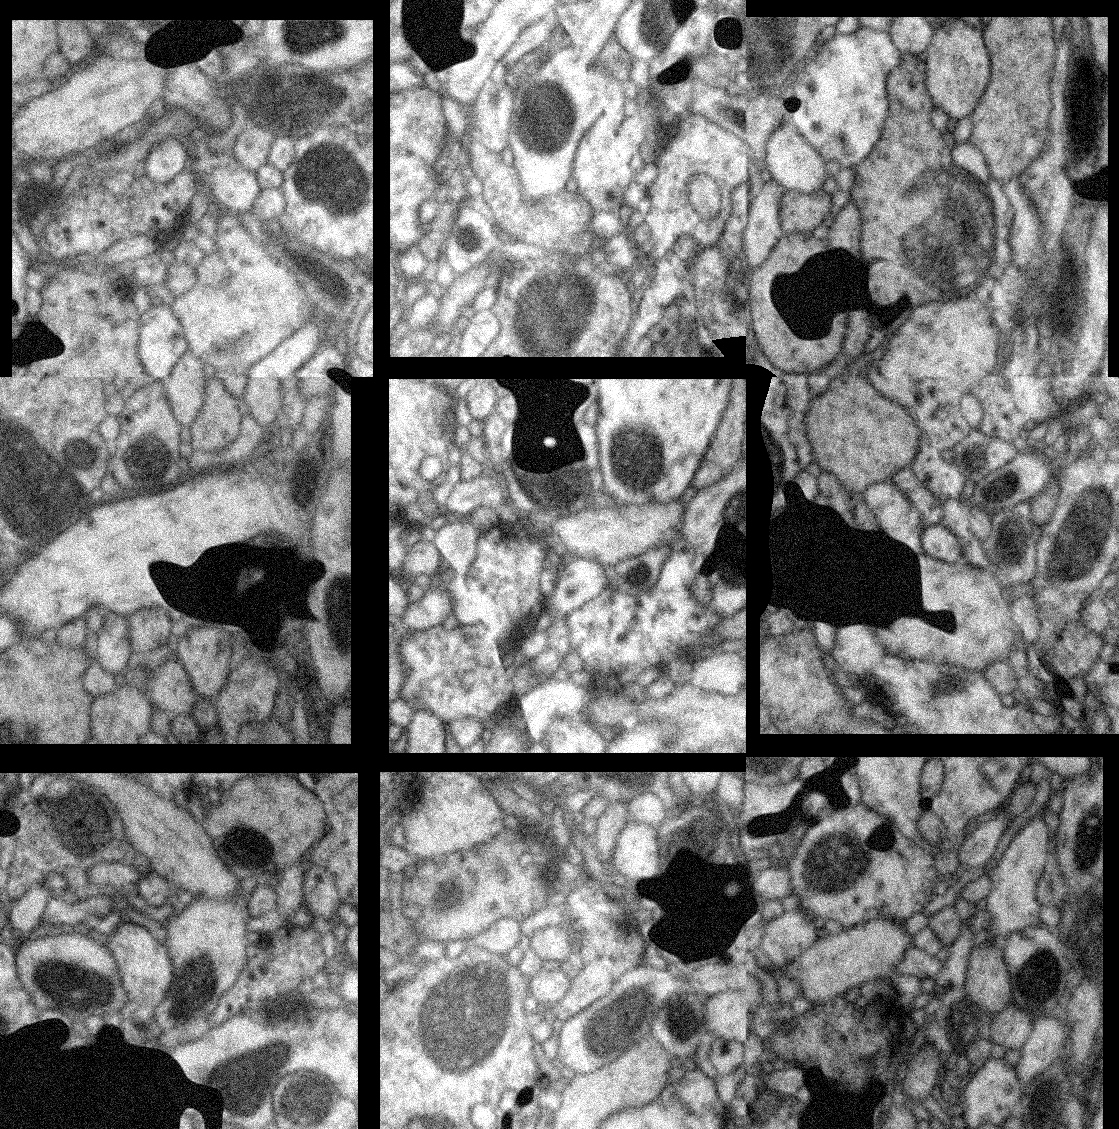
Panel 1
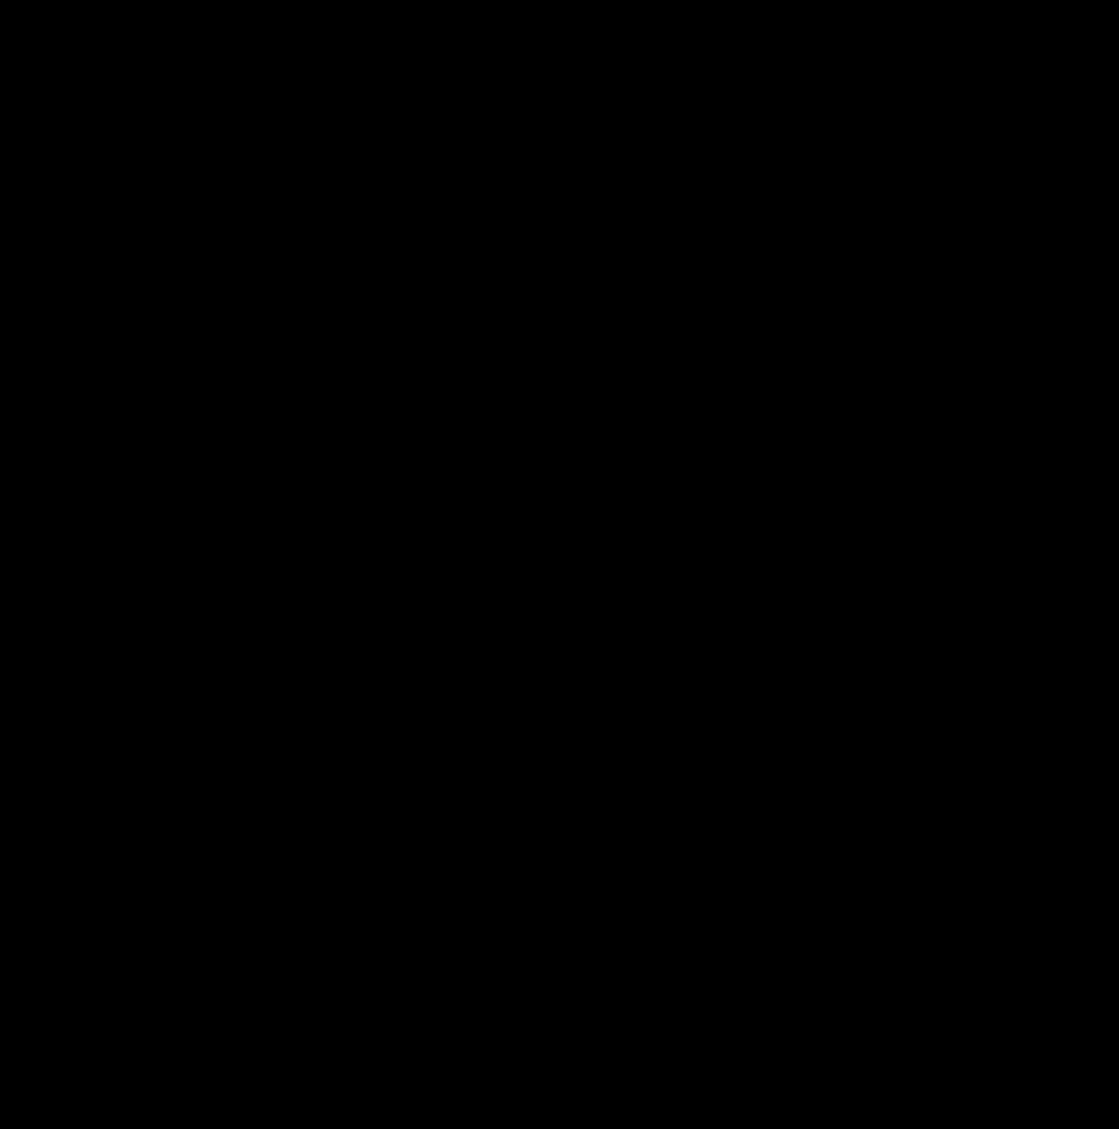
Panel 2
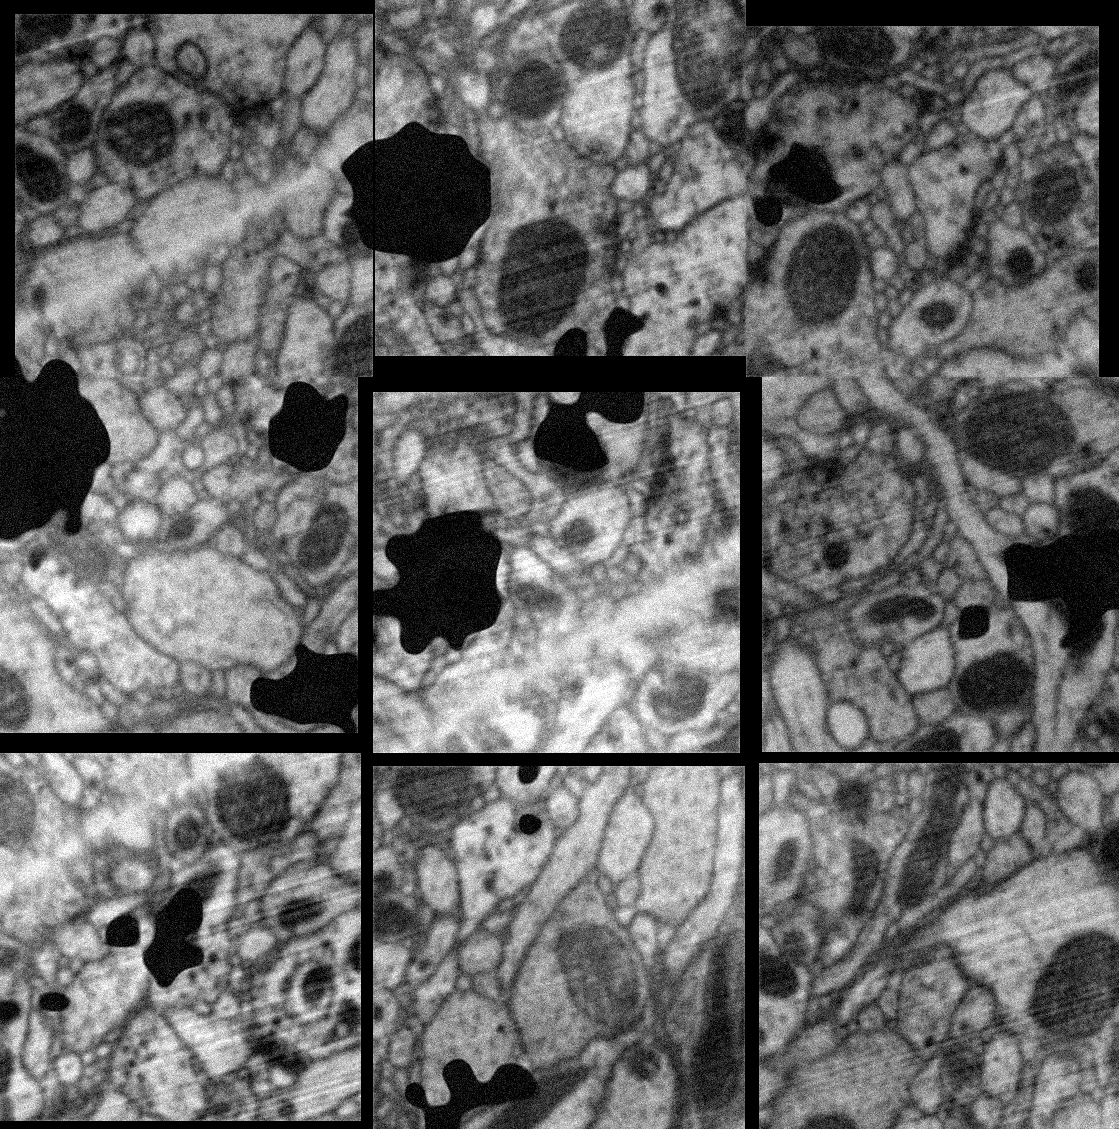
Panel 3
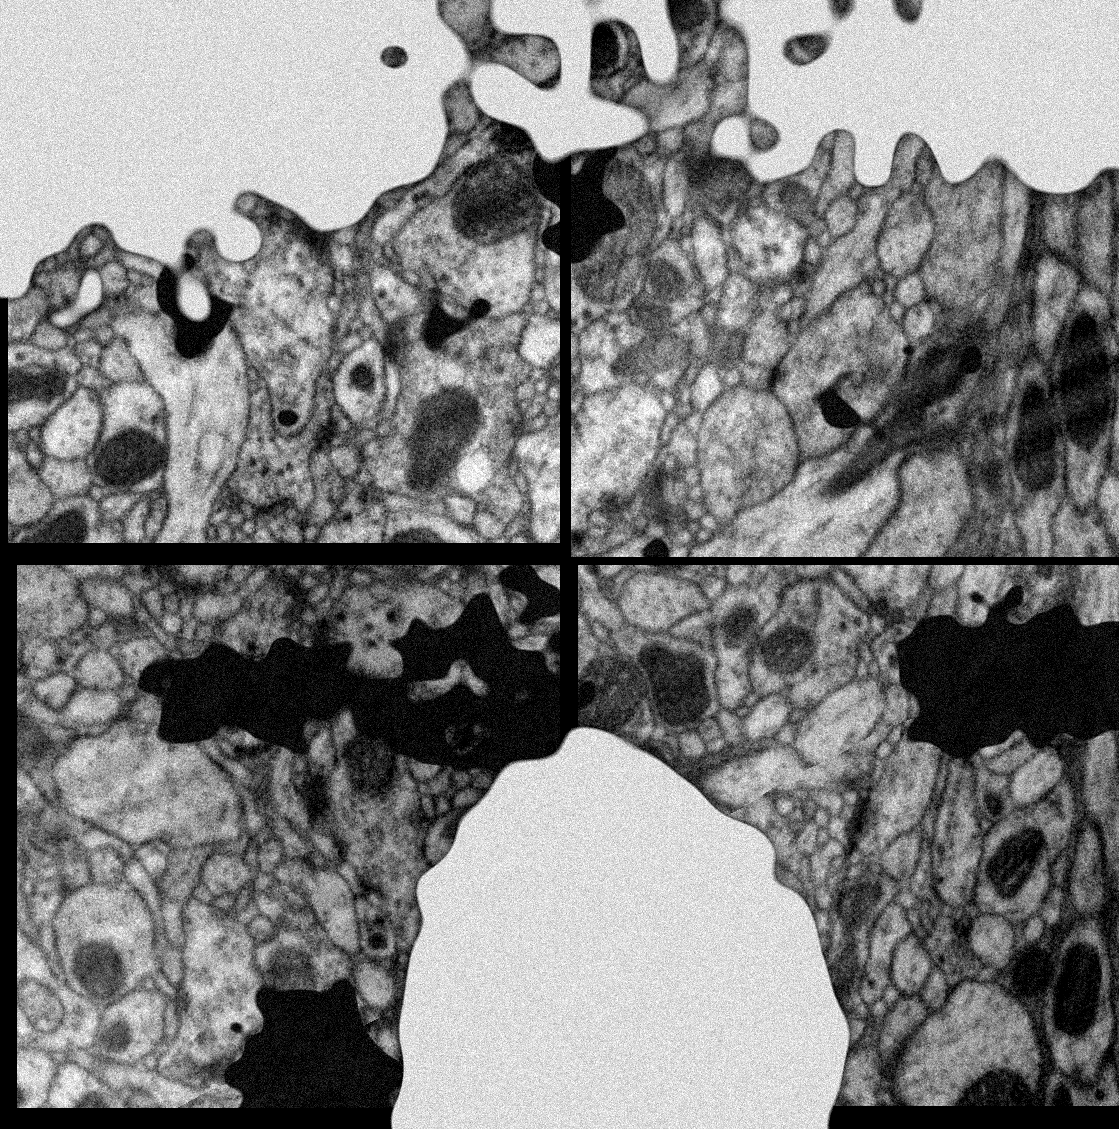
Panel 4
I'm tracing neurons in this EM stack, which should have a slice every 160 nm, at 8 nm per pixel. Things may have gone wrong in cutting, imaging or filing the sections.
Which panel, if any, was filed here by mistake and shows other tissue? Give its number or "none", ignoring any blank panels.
none

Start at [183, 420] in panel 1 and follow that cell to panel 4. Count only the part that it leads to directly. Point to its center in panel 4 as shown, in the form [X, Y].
[911, 966]

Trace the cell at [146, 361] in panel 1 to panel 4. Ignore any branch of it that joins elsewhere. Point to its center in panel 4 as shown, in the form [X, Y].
[72, 433]

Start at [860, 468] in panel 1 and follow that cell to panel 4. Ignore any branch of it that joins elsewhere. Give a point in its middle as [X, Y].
[25, 590]

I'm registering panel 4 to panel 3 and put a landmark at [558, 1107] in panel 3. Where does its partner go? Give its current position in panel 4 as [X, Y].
[832, 507]

